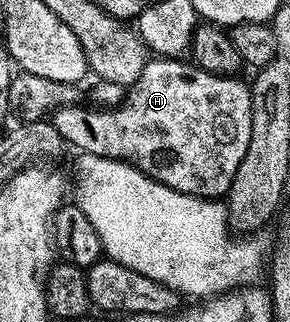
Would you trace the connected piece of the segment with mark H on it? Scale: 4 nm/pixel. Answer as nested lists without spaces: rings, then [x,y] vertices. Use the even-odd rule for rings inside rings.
[[[146,59],[143,66],[143,78],[138,78],[135,92],[131,98],[125,98],[120,107],[84,112],[81,106],[66,106],[52,113],[51,123],[55,130],[70,145],[77,147],[78,153],[86,152],[96,156],[106,156],[112,160],[132,162],[138,170],[150,176],[160,184],[171,186],[171,190],[179,190],[183,194],[199,196],[203,200],[221,198],[228,193],[231,182],[235,178],[235,170],[239,170],[239,162],[243,162],[243,154],[247,154],[247,146],[251,146],[251,98],[250,85],[245,84],[236,75],[216,76],[204,72],[192,62],[184,59]]]

